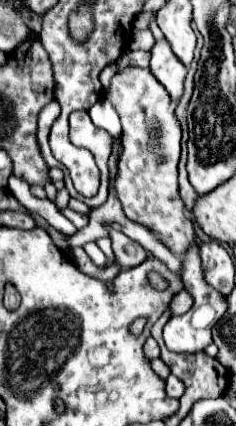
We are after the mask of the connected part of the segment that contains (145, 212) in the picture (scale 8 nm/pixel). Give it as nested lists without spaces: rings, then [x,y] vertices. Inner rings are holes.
[[[129,66],[113,76],[105,98],[113,104],[123,124],[115,190],[125,216],[159,232],[161,242],[173,254],[185,254],[195,244],[197,236],[193,222],[183,214],[183,200],[177,188],[181,124],[175,116],[167,90],[155,80],[149,68]]]

